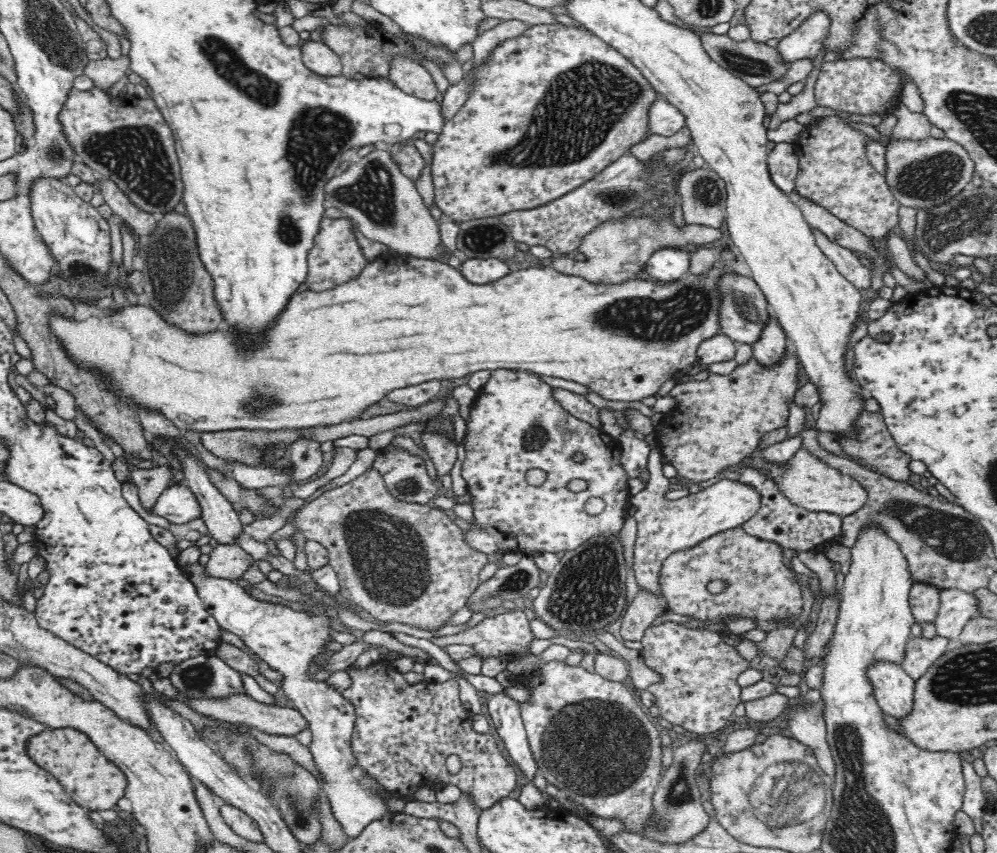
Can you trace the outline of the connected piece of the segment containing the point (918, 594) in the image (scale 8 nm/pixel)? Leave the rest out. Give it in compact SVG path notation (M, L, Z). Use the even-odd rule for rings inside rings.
M924 583L912 584L908 592L908 605L912 611L914 623L920 625L934 622L941 605L938 589Z

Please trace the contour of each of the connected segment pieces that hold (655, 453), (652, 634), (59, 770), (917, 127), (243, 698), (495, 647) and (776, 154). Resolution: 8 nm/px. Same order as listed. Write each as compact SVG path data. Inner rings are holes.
M657 446L650 451L647 463L650 471L648 484L636 495L629 496L629 504L637 508L635 518L638 522L633 569L639 586L661 594L658 574L664 558L676 550L692 548L710 536L741 527L758 512L761 494L753 486L739 480L721 479L696 493L677 500L666 500L664 494L668 491L668 478L662 473L663 457Z
M675 622L648 627L640 651L648 667L662 675L659 683L647 689L654 694L659 714L671 724L688 732L710 734L729 724L732 712L740 702L738 676L749 669L749 661L740 657L736 647L722 642L723 635L708 630L686 628Z
M46 728L36 736L30 736L26 744L28 756L40 768L46 768L54 774L70 798L88 811L110 810L116 808L116 802L124 797L126 775L106 759L98 747L85 734L73 728Z
M900 103L895 109L891 110L898 118L896 126L890 132L889 141L896 139L897 141L903 140L924 140L930 138L930 121L929 118L922 113L914 113L906 108L906 105Z
M244 693L232 695L225 699L190 699L187 704L196 712L200 712L200 714L206 714L206 716L218 718L218 720L226 720L226 722L232 724L239 723L255 727L261 731L263 730L263 732L269 732L269 734L292 737L298 734L298 732L309 728L309 722L302 716L302 713L289 704L276 706L262 704L262 702L258 702L250 695L244 695Z
M503 610L502 614L496 616L486 616L474 626L453 635L432 636L430 641L440 647L449 644L464 644L473 648L474 655L482 661L487 658L507 658L512 656L509 661L518 661L524 657L535 655L530 652L530 644L534 640L534 633L530 629L530 620L526 613L520 610Z
M780 142L774 145L768 152L768 173L775 187L786 195L795 191L794 180L798 172L798 159L794 153L795 145Z

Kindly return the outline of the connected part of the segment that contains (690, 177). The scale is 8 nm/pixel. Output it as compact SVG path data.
M704 166L696 168L682 175L678 183L678 193L683 201L683 216L685 222L705 224L712 228L720 228L725 214L725 200L727 197L726 185L717 172Z

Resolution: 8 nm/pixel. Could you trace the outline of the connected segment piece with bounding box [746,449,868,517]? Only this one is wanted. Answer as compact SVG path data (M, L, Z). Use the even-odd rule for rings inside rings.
M806 449L797 451L796 456L790 460L790 468L786 468L786 470L781 470L779 466L769 461L765 466L766 461L760 455L751 455L749 462L752 464L746 467L764 467L768 473L772 473L779 489L790 499L790 502L812 512L827 512L846 517L859 511L866 504L867 490L855 478L827 466L809 454Z

